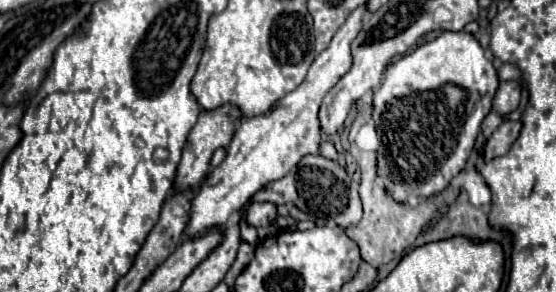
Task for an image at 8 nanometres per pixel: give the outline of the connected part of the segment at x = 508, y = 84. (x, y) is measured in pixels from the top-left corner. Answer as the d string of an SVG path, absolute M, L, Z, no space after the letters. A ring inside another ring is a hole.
M503 81L493 97L493 109L499 115L509 115L519 107L521 101L521 83L519 81Z

